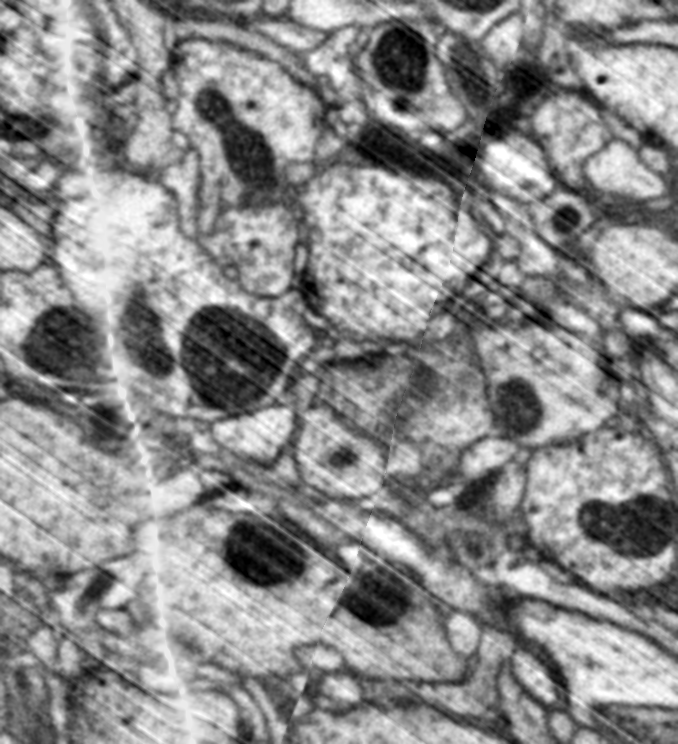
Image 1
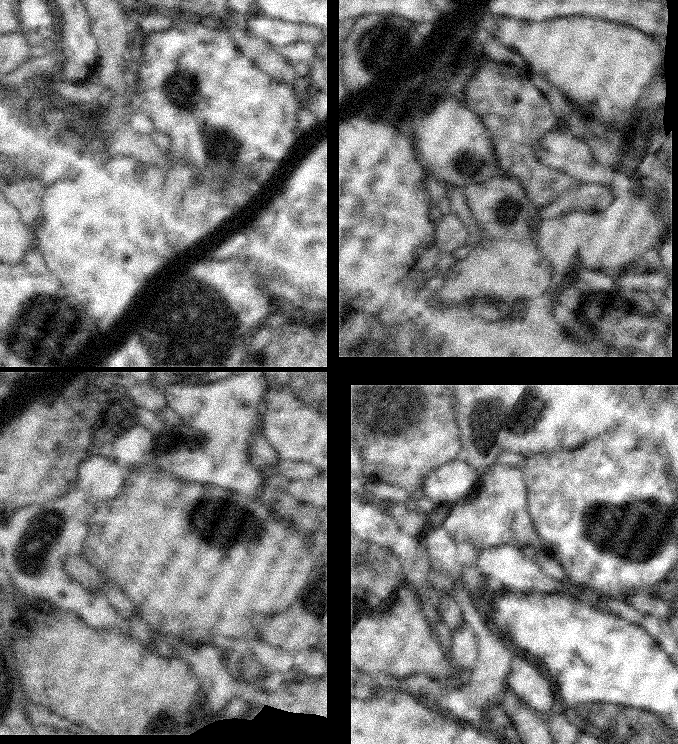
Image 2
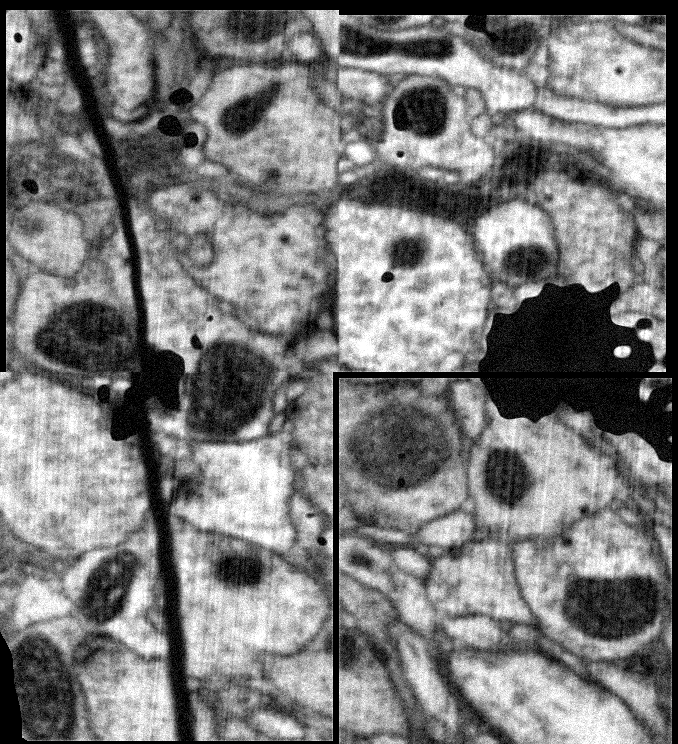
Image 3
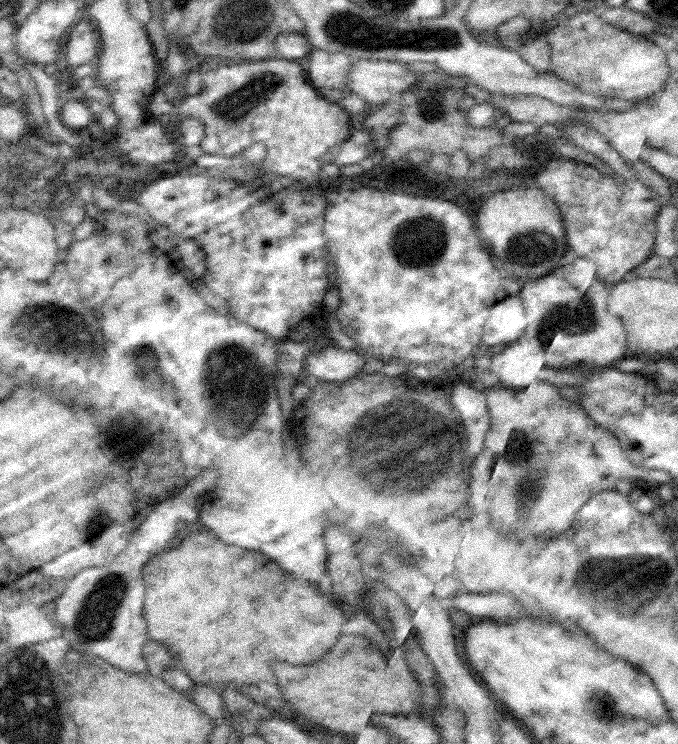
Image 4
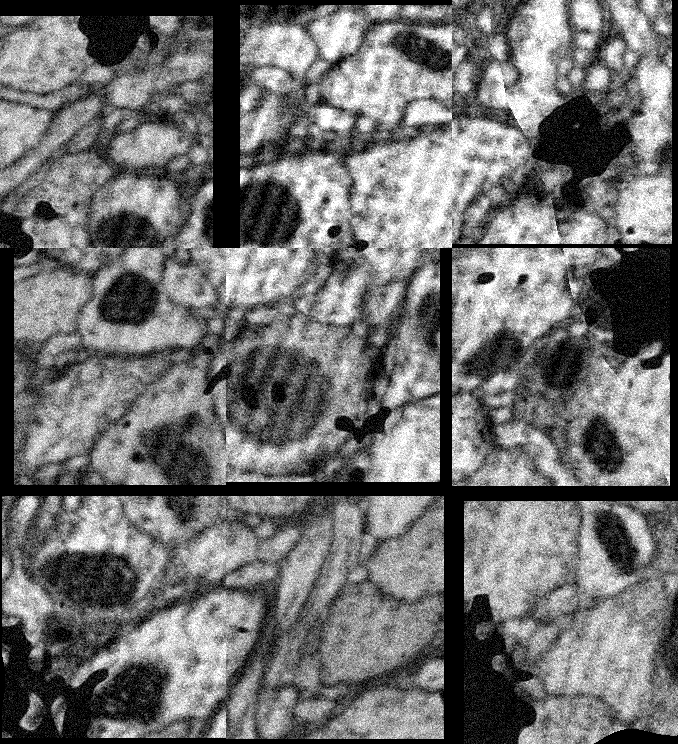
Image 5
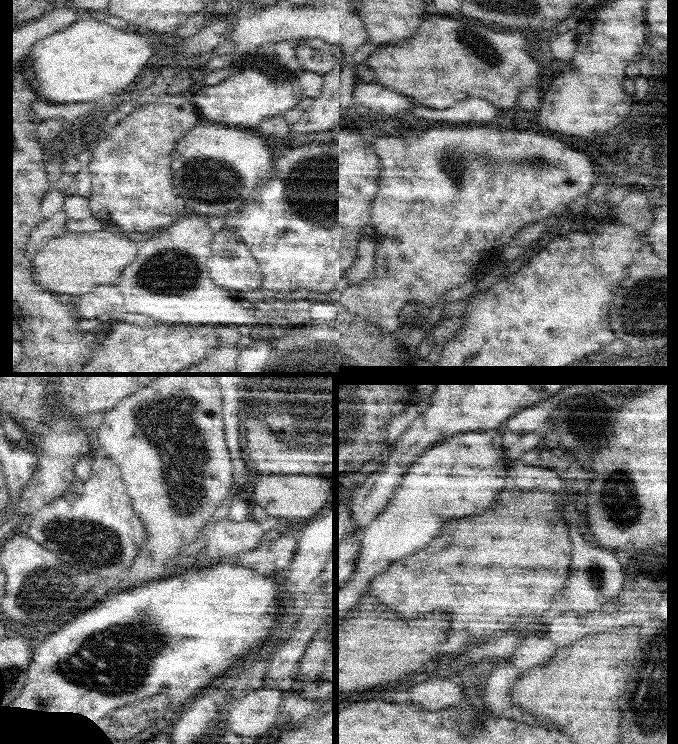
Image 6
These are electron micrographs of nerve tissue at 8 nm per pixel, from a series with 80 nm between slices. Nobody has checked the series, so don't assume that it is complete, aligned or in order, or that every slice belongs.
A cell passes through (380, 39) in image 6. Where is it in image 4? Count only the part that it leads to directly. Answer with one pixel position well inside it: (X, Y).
(327, 70)

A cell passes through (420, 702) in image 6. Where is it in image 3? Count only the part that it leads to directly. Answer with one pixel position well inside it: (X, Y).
(277, 726)

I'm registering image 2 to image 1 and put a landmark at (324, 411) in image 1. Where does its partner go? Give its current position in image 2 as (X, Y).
(284, 379)

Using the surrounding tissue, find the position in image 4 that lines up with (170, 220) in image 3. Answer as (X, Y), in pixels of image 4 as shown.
(167, 216)

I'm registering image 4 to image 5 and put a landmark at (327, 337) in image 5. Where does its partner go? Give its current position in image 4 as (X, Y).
(341, 390)

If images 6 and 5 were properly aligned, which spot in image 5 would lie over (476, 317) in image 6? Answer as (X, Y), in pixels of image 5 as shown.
(435, 297)

